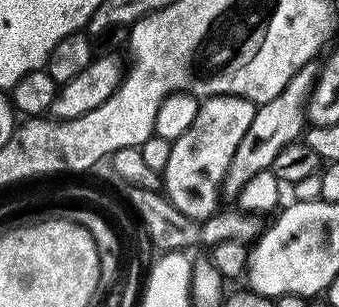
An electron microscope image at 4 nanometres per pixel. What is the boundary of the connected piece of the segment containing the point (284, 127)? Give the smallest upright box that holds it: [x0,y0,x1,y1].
[220,65,316,199]

